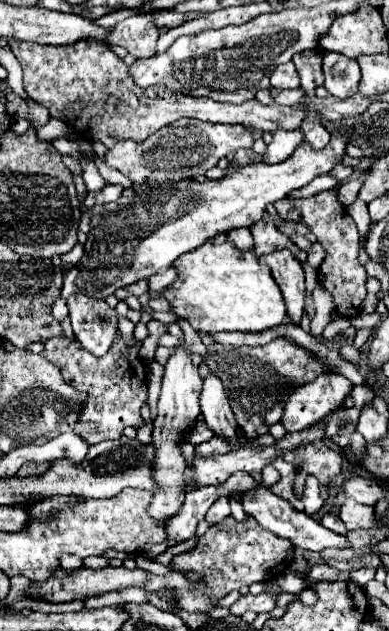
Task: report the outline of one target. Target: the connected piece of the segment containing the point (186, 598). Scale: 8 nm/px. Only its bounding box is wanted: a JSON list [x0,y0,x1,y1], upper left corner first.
[172,515,294,613]

